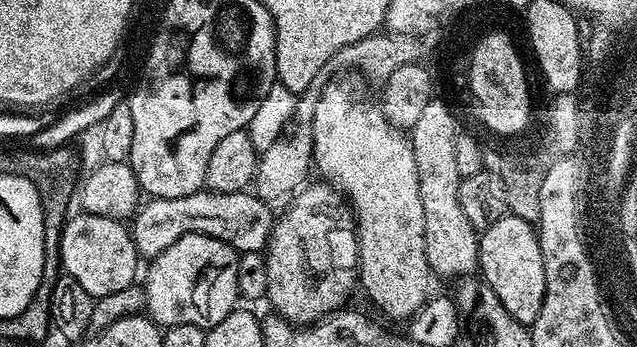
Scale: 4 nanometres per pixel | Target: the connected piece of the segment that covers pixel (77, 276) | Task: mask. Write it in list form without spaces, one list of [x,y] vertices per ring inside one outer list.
[[[76,213],[77,216],[68,217],[63,235],[57,247],[57,253],[62,269],[89,296],[101,299],[109,296],[109,292],[121,292],[121,288],[129,288],[136,281],[135,269],[141,263],[141,255],[135,248],[135,241],[131,239],[130,229],[118,218],[93,216],[92,214]]]

